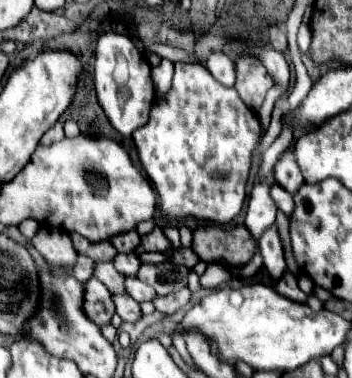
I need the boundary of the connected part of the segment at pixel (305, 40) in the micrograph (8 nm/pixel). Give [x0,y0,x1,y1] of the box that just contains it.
[299,23,311,53]

